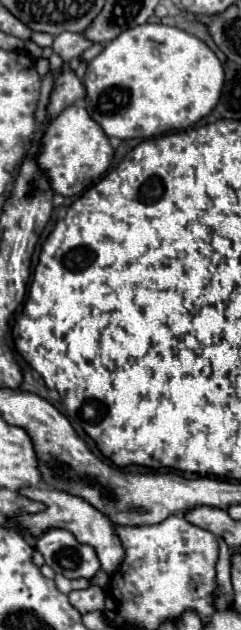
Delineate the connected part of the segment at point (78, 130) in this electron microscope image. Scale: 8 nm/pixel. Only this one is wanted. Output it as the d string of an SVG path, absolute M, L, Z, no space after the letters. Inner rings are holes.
M68 107L58 117L50 121L46 133L42 137L42 151L38 155L38 165L48 173L48 179L56 193L72 197L80 195L88 185L104 175L114 157L114 149L110 145L104 129L88 115L84 107Z

